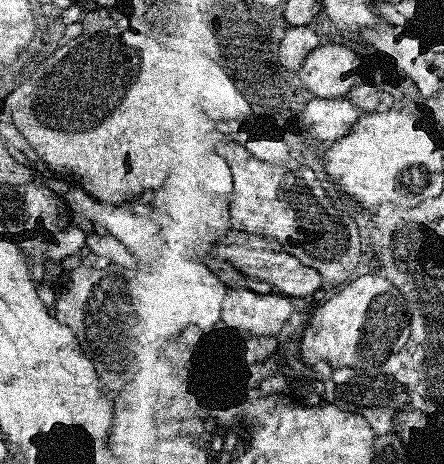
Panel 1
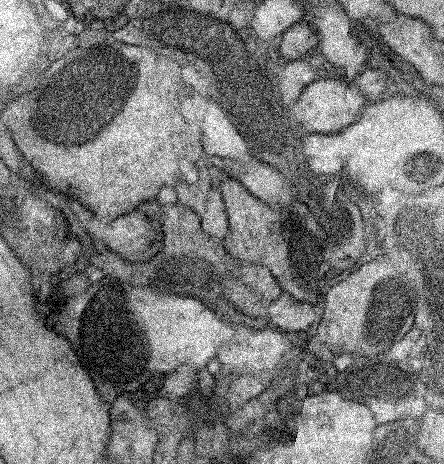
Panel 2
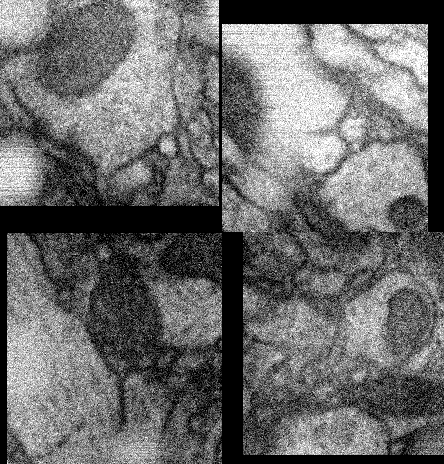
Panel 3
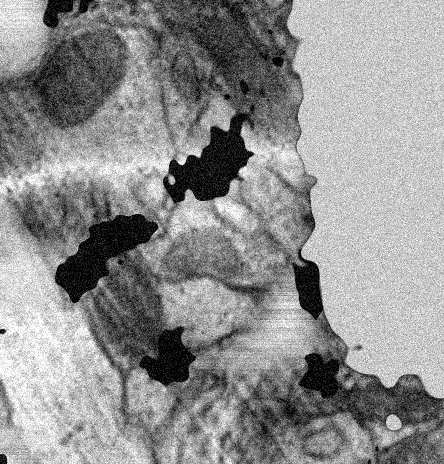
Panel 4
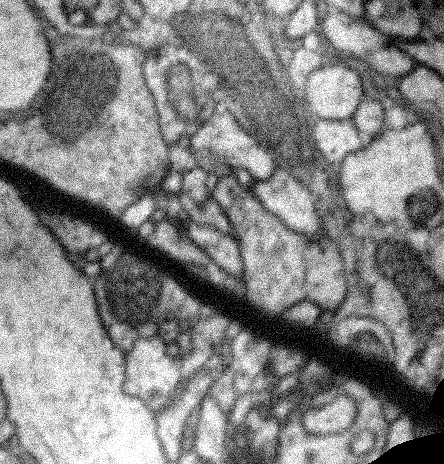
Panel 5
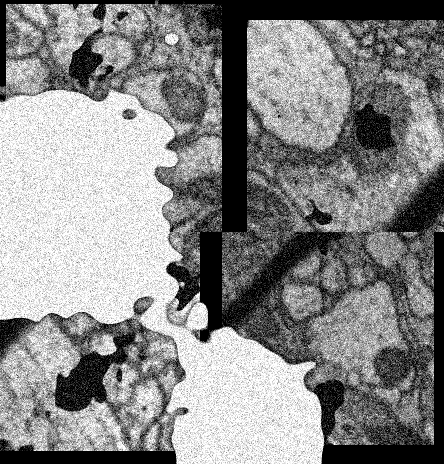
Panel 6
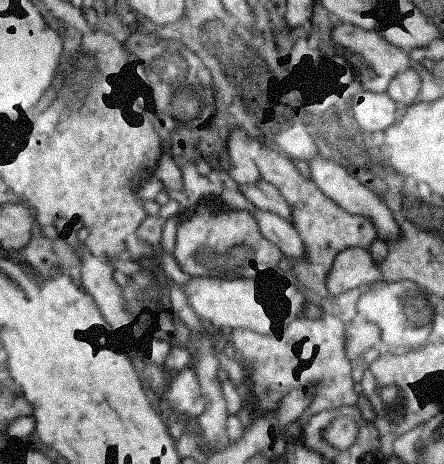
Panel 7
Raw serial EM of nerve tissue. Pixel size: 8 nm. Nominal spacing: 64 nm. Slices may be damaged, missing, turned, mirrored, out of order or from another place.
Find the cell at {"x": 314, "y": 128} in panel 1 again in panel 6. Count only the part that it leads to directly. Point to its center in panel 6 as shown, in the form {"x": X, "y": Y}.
{"x": 301, "y": 300}

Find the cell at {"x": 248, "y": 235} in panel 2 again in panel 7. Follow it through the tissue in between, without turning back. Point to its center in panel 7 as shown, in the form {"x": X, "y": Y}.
{"x": 325, "y": 230}

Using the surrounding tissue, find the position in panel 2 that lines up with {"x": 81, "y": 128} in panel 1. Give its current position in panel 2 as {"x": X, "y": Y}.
{"x": 77, "y": 140}

